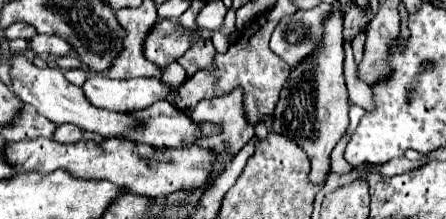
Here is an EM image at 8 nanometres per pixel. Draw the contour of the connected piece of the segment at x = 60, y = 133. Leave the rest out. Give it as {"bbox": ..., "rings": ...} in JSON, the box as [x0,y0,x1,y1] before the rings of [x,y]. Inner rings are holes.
{"bbox":[53,124,103,144],"rings":[[[61,124],[57,126],[53,138],[61,144],[69,144],[69,142],[81,142],[81,140],[103,140],[101,136],[97,134],[91,134],[91,132],[85,132],[81,130],[79,126],[73,126],[73,124]]]}

